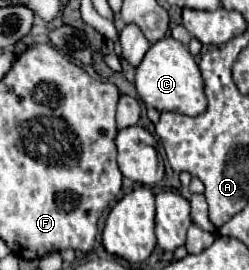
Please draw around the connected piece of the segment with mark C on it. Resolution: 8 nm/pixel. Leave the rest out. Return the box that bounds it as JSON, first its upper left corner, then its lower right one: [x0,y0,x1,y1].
[135,36,207,116]

